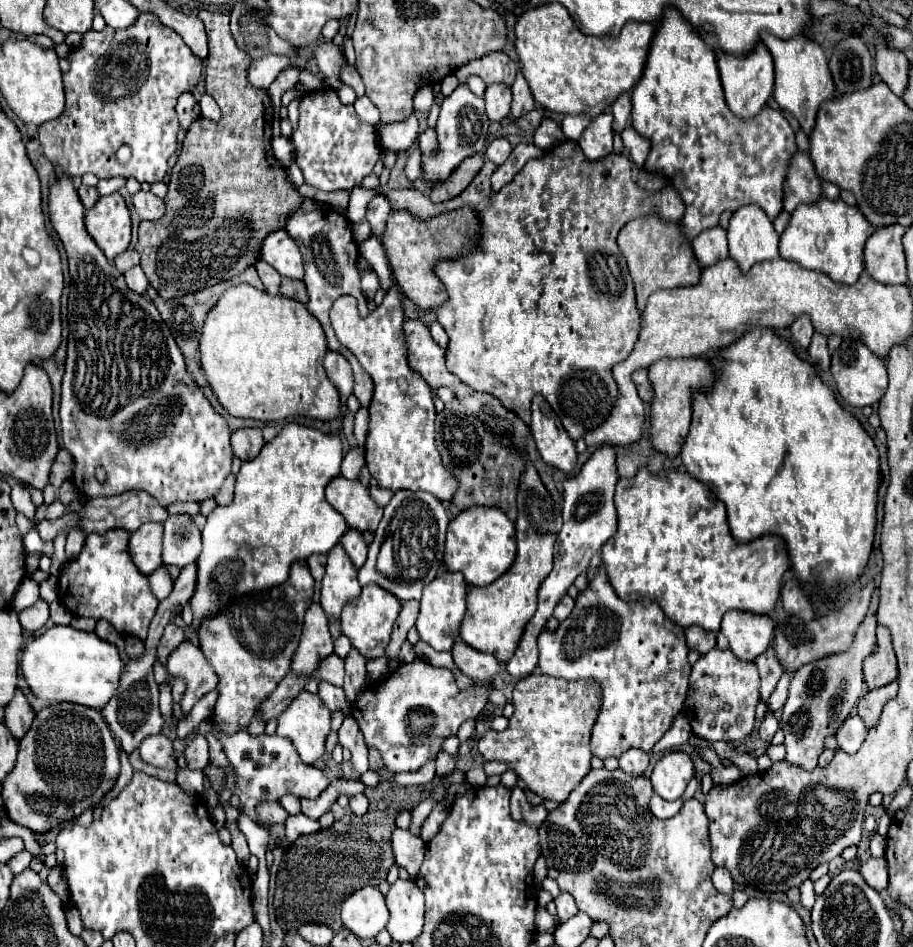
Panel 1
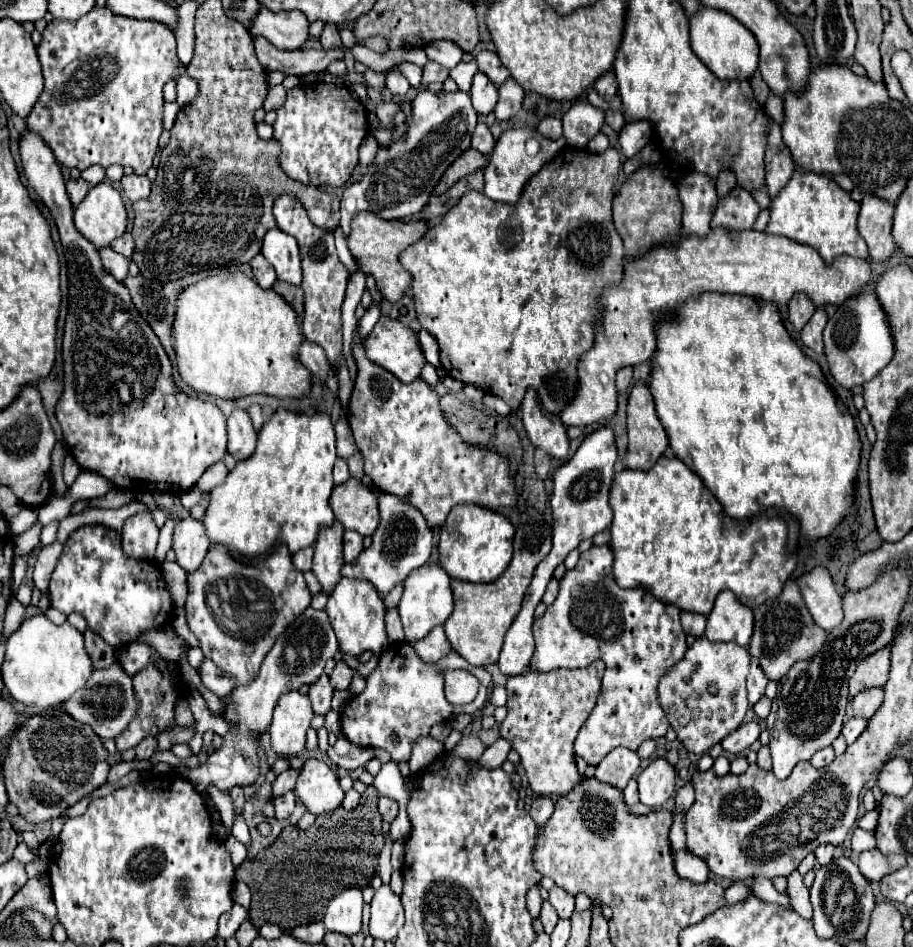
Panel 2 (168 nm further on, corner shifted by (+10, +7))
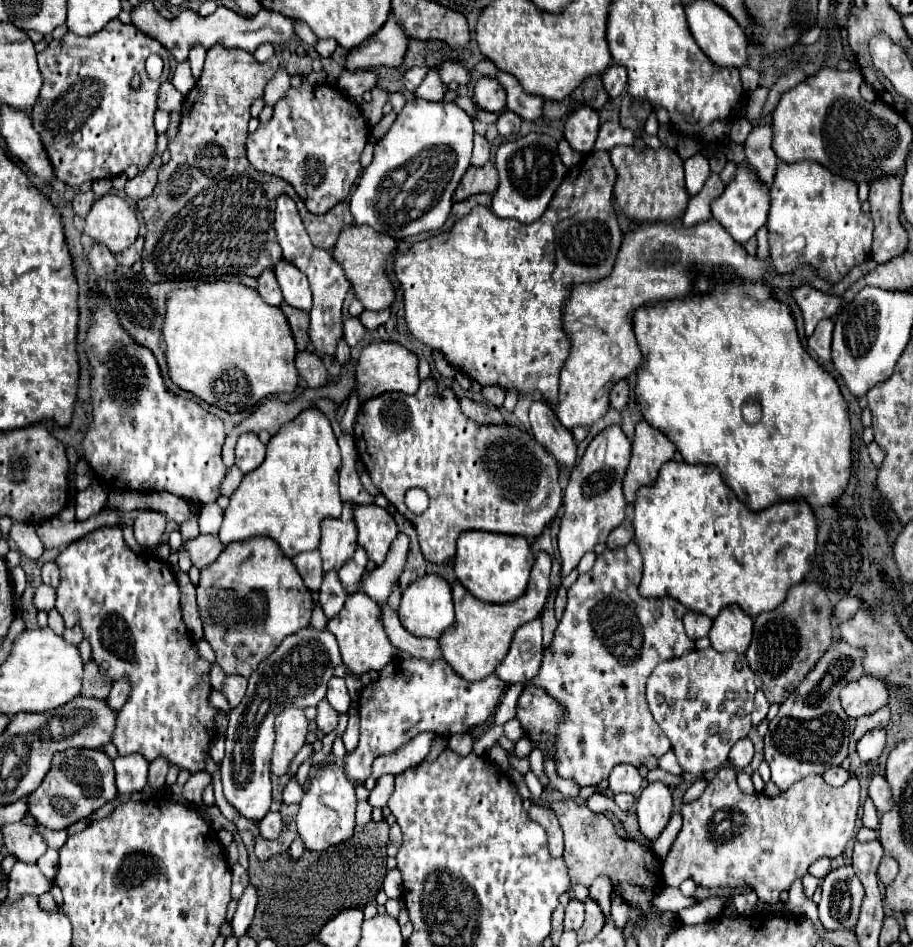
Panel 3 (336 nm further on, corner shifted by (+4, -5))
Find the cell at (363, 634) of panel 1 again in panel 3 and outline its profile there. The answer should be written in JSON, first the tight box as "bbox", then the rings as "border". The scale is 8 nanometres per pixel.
{"bbox":[327,592,395,676],"border":[[[363,592],[347,596],[343,610],[335,618],[329,620],[327,630],[331,630],[331,634],[335,634],[341,658],[343,658],[345,666],[349,668],[349,672],[353,672],[355,676],[361,676],[361,674],[371,672],[371,670],[379,672],[395,656],[395,648],[387,640],[385,630],[381,626],[381,608],[377,602],[373,602]]]}

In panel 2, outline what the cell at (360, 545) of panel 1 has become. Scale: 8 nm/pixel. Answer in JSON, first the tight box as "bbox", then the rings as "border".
{"bbox":[343,530,363,562],"border":[[[345,530],[343,544],[345,544],[345,562],[353,562],[363,550],[363,536],[353,530]]]}

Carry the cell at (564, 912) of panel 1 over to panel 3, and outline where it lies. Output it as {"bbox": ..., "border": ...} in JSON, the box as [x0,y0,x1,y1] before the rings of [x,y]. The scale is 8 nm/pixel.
{"bbox":[565,898,583,930],"border":[[[573,898],[565,908],[565,930],[579,930],[583,924],[583,912],[583,904]]]}

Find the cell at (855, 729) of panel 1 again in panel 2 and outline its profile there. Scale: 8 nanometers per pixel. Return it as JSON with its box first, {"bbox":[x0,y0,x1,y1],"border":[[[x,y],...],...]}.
{"bbox":[841,716,867,744],"border":[[[853,716],[853,718],[849,718],[847,722],[843,722],[841,736],[845,738],[847,744],[851,744],[851,742],[855,742],[855,740],[861,736],[861,732],[865,730],[865,726],[867,726],[867,720],[865,720],[865,718]]]}

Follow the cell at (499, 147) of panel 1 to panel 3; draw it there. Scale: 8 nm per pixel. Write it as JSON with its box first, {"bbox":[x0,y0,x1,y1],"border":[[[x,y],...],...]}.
{"bbox":[471,134,489,166],"border":[[[475,134],[475,148],[473,148],[473,158],[471,164],[473,166],[483,166],[489,160],[489,142],[485,136]]]}

